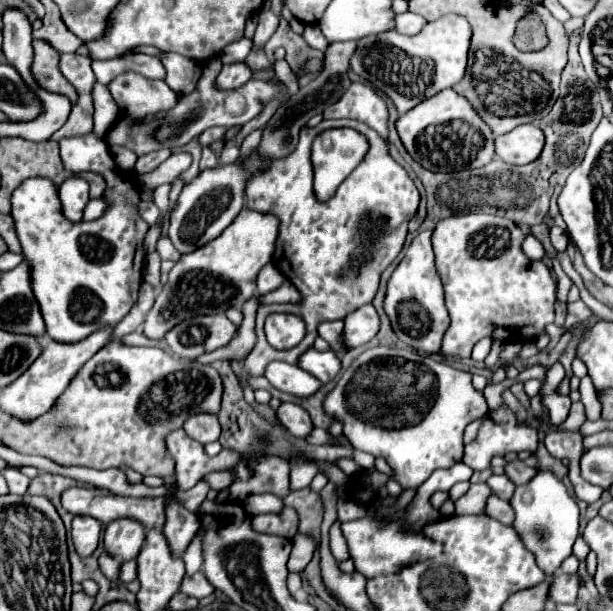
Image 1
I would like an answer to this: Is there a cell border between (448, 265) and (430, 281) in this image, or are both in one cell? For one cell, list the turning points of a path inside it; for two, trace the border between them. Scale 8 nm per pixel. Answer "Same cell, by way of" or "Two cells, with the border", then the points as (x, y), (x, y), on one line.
Two cells, with the border (433, 231), (431, 241), (435, 254), (435, 265), (442, 279), (445, 290), (445, 303), (451, 318), (450, 327), (446, 330), (441, 343), (440, 354)

